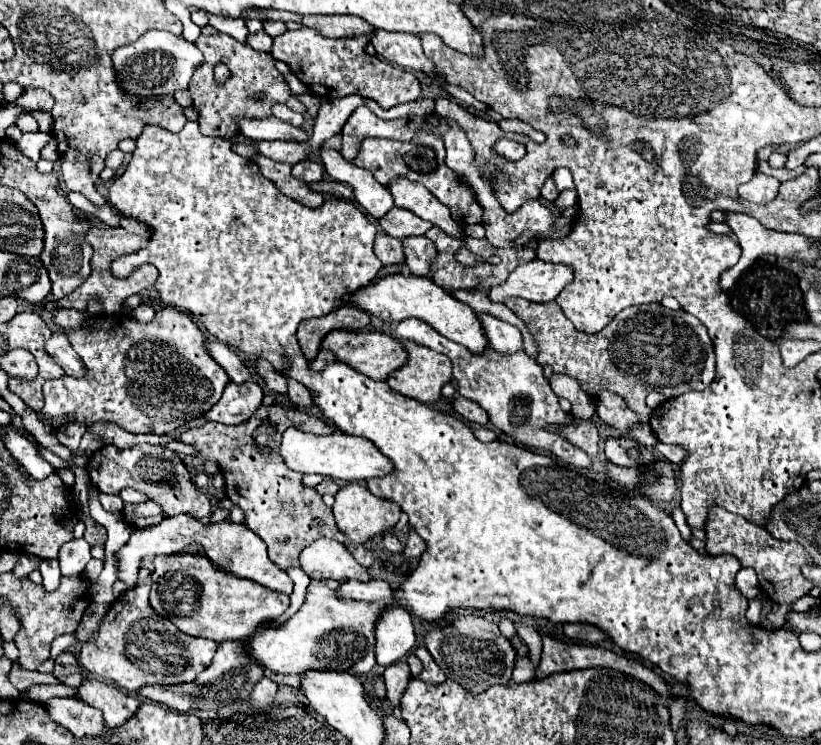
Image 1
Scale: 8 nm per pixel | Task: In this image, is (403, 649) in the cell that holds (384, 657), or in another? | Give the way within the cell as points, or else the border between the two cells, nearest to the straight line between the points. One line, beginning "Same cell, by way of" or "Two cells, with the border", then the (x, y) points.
Same cell, by way of (394, 653)

